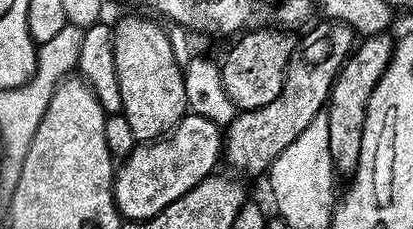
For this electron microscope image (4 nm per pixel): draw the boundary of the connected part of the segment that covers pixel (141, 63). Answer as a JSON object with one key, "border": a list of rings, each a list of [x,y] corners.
{"border":[[[124,18],[115,23],[112,32],[114,68],[118,68],[118,88],[122,88],[122,113],[130,120],[130,129],[141,143],[175,130],[188,110],[183,69],[174,60],[167,29],[156,22],[148,18]]]}

